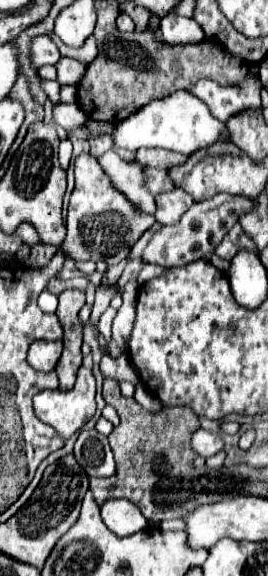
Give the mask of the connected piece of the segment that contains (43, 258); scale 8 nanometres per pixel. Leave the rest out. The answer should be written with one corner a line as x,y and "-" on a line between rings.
81,154
75,160
75,190
71,194
69,206
73,206
73,222
69,222
67,238
63,240
61,246
35,244
35,228
31,224
21,224
21,228
17,228
17,234
31,250
31,254
23,262
27,270
43,268
57,250
61,250
67,258
73,260
93,260
93,262
107,260
109,256
125,248
131,248
139,240
139,236
155,224
153,216
139,214
135,206
125,198
125,194
111,184
109,176
103,172
97,158
91,154

